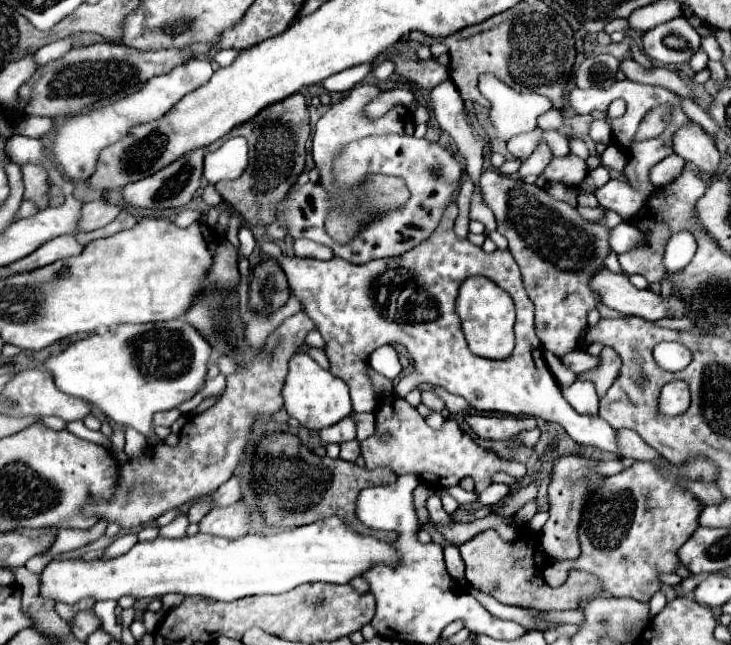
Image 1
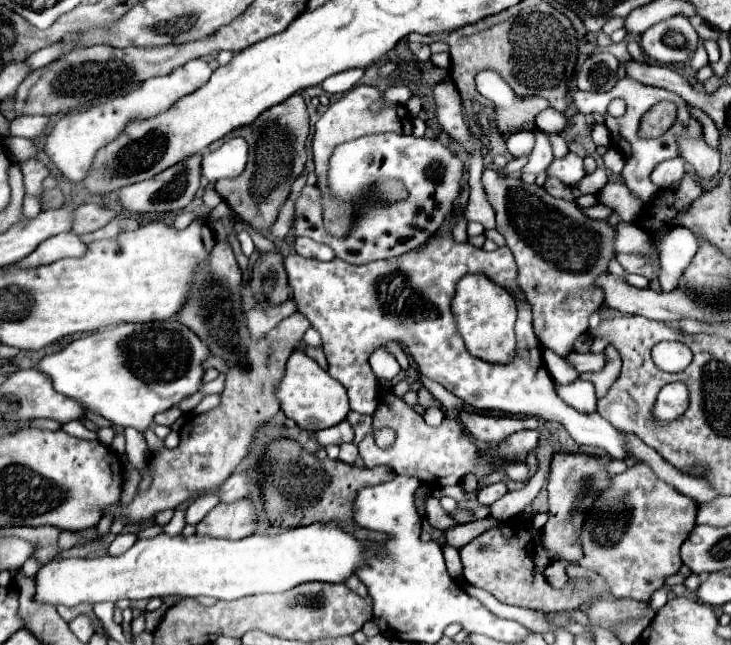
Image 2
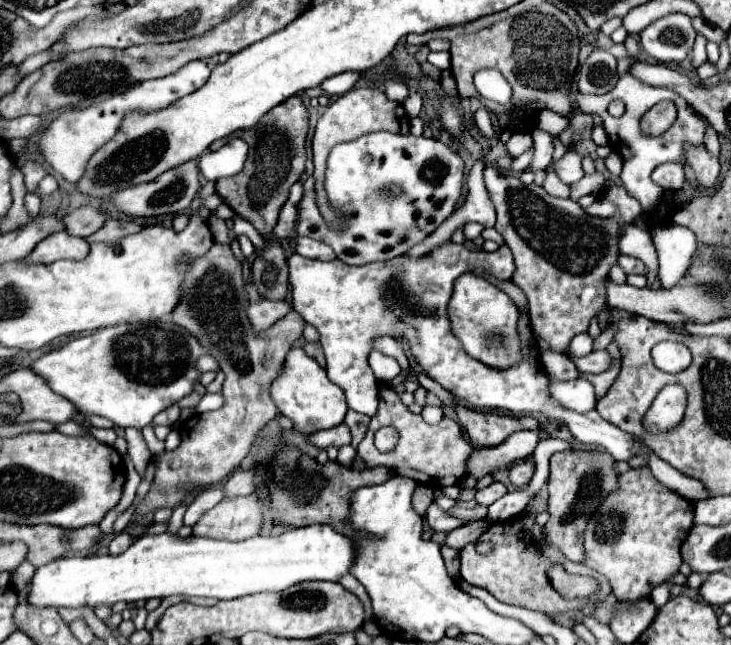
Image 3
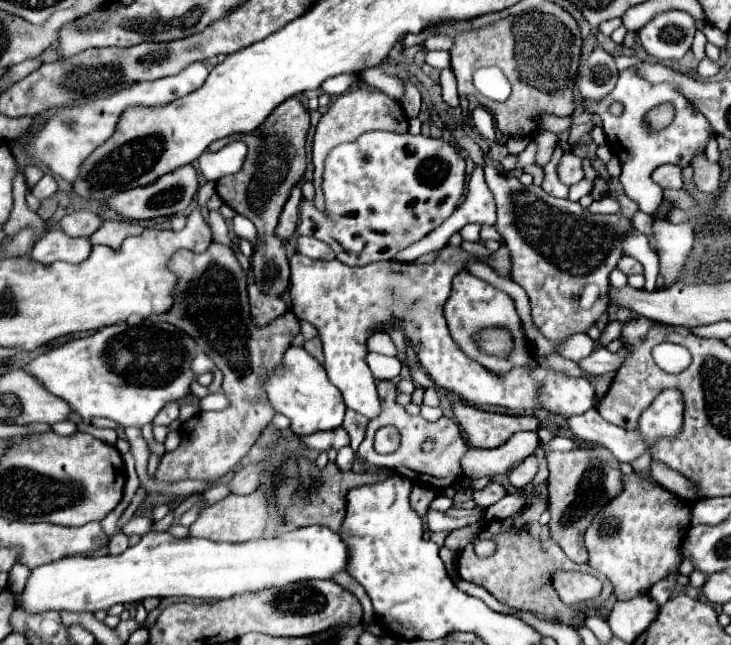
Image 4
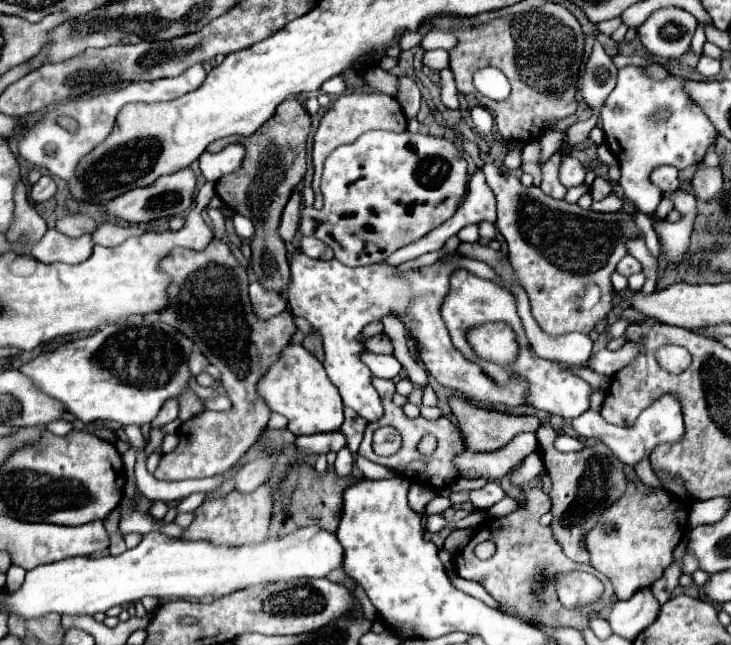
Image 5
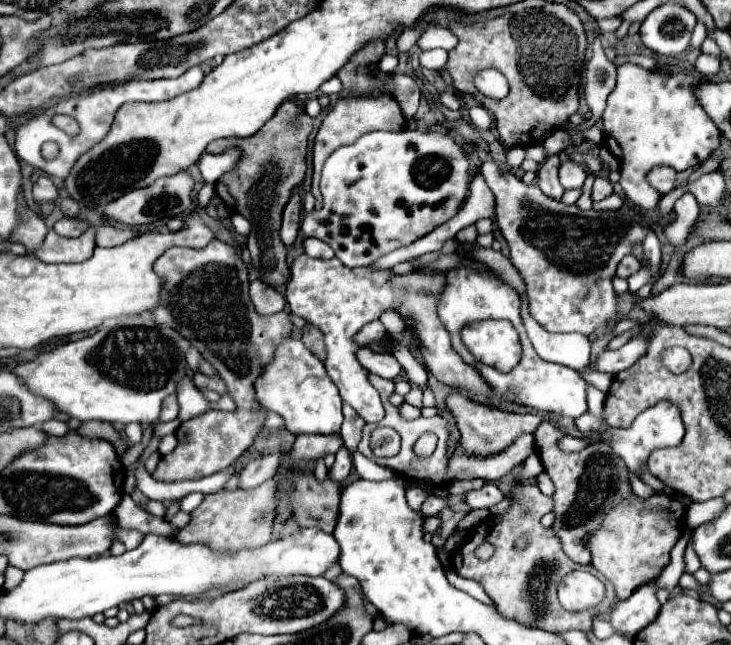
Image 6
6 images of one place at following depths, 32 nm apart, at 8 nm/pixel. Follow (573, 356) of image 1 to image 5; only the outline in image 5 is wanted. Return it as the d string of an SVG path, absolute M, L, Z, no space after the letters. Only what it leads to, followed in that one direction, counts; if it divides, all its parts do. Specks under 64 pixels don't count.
M626 342L620 350L616 350L616 352L612 352L612 350L600 350L596 356L592 356L588 362L586 362L586 366L588 368L592 368L594 372L598 372L598 374L608 374L608 376L614 376L620 368L624 368L626 364L630 364L634 358L636 358L636 354L638 354L638 350L642 350L642 344L638 344L638 342Z

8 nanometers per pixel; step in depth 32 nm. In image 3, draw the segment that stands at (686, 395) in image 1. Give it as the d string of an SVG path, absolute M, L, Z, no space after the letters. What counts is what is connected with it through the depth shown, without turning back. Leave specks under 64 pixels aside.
M678 384L666 386L646 412L642 424L646 432L662 434L670 432L670 428L676 428L684 416L686 410L686 390Z

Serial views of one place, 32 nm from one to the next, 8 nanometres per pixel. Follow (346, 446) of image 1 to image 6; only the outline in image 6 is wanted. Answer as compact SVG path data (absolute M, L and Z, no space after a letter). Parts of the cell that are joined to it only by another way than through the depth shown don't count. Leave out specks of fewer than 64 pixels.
M342 446L342 448L338 450L338 454L336 454L336 462L334 462L334 466L330 468L328 476L330 476L330 480L334 480L334 482L344 482L344 480L348 478L350 470L352 470L352 456L350 456L348 448Z

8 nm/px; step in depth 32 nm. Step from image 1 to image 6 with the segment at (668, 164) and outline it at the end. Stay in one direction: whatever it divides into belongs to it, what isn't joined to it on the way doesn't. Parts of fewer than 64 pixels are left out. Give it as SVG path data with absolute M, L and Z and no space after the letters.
M656 166L648 172L648 184L652 188L656 188L660 194L666 194L670 192L676 184L674 184L674 176L676 176L676 170L668 168L668 166Z

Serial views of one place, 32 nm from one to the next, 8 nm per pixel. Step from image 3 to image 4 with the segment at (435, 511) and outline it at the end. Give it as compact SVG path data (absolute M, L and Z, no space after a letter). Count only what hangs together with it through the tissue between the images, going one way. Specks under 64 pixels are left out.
M430 510L430 512L428 512L428 516L426 516L426 524L428 526L428 530L431 532L451 532L452 530L459 529L480 521L482 521L482 518L477 516L454 519L446 516L444 512L436 512L436 510Z

